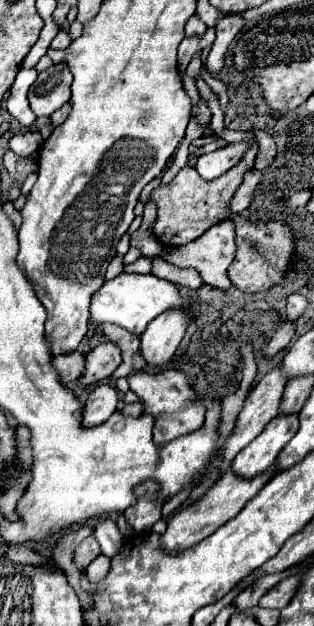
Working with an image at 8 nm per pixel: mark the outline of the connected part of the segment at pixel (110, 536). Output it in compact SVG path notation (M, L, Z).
M112 517L108 519L100 519L96 529L94 529L94 537L100 543L102 555L106 555L108 559L112 559L114 555L120 553L122 545L124 545L124 537L116 527L116 521Z

